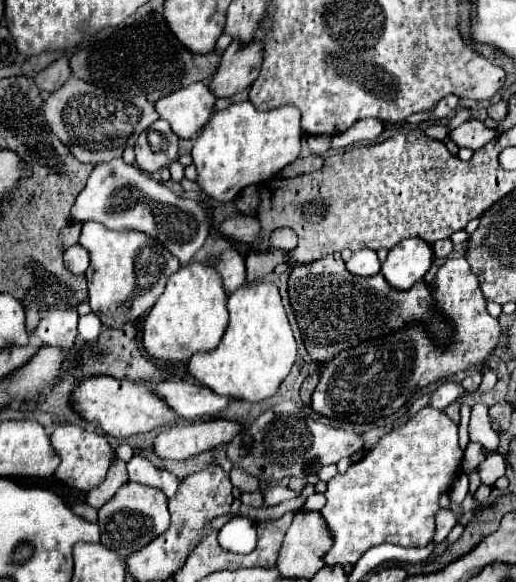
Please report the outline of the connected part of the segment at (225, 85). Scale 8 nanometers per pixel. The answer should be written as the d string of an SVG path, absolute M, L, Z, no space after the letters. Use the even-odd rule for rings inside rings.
M233 41L221 55L219 67L209 79L209 89L215 97L233 97L251 87L261 67L261 43L241 45Z

